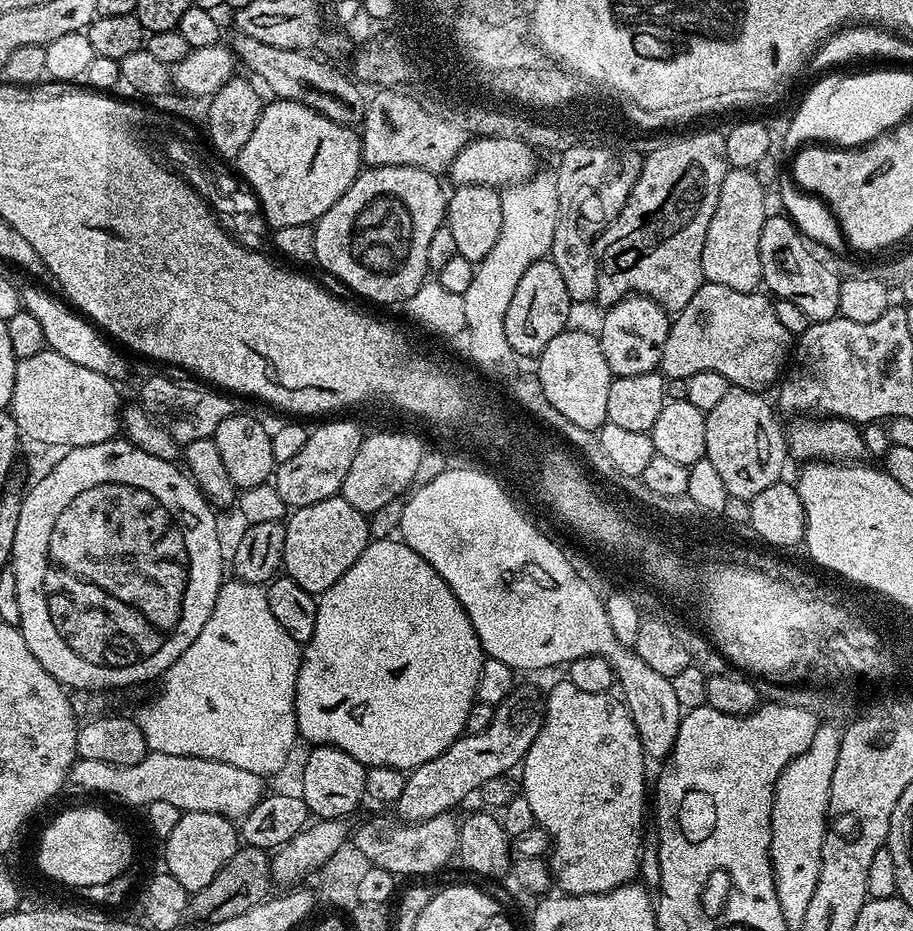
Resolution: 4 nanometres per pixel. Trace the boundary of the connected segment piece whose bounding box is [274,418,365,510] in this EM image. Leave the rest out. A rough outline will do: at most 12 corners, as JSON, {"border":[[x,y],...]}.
{"border":[[332,418],[275,469],[289,509],[339,493],[365,433]]}

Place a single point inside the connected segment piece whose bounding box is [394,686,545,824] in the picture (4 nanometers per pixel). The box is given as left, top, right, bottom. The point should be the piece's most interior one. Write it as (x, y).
(433, 789)

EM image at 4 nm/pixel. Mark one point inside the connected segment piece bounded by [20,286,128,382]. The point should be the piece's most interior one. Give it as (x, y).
(69, 333)

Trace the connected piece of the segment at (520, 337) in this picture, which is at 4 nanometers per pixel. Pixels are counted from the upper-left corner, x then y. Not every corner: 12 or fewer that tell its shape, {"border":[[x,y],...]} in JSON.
{"border":[[534,262],[506,312],[513,353],[539,357],[569,327],[558,266]]}

